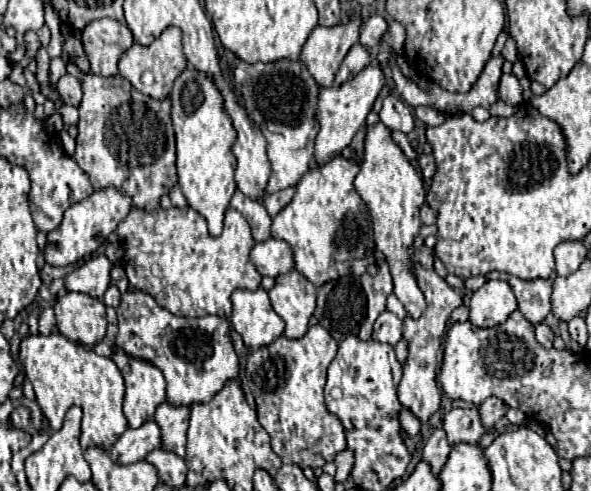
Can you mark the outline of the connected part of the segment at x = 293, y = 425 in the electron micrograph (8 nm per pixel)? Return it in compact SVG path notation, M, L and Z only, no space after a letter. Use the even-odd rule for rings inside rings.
M319 324L299 340L279 336L275 342L249 354L247 378L257 402L257 416L261 426L271 436L273 452L283 464L299 464L301 468L317 468L331 462L347 448L343 424L325 406L325 376L331 360L337 354L337 342Z

